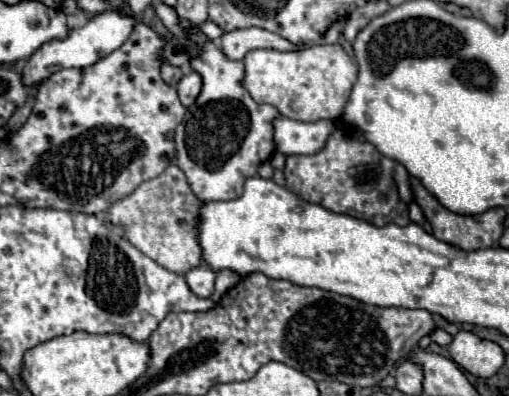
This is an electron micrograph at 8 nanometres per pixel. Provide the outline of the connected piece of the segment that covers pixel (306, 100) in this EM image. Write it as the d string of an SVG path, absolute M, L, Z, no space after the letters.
M311 45L303 51L279 53L275 49L255 49L243 59L245 77L241 85L257 103L279 109L287 119L319 121L339 119L349 101L351 87L357 79L357 65L339 45Z

